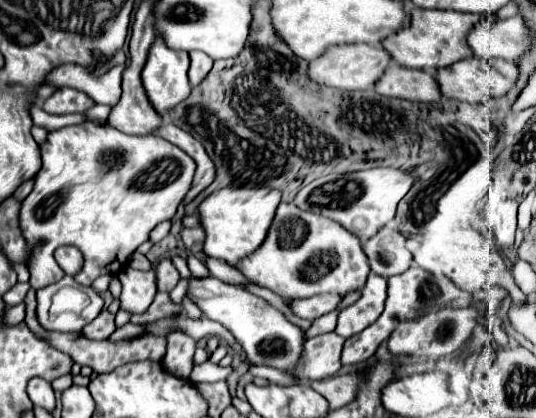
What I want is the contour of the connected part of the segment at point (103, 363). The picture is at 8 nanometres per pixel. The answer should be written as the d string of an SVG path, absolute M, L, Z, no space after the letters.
M31 289L25 297L25 305L27 305L27 317L25 317L25 323L27 327L41 339L45 339L49 345L57 347L59 351L71 355L71 359L79 365L89 365L95 373L109 373L113 371L115 367L119 365L125 365L125 363L131 363L131 361L143 361L143 359L151 359L151 361L161 361L163 355L165 355L165 337L159 337L159 335L139 335L139 337L133 337L133 339L127 339L127 341L89 341L85 339L81 333L57 333L57 331L47 331L39 325L37 321L37 315L35 315L35 307L37 307L37 301L35 301L35 291Z

